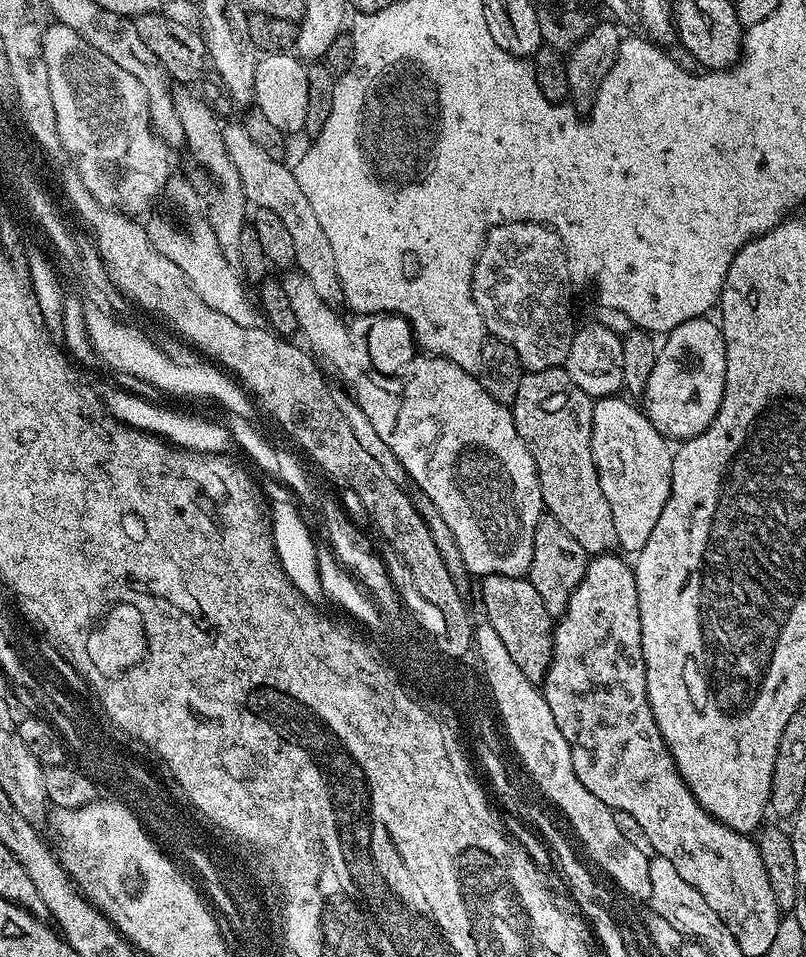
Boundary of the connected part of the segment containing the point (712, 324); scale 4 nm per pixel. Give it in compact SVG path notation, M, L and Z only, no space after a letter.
M701 318L682 322L663 340L654 370L650 370L650 382L646 382L642 408L649 422L669 441L683 442L702 434L722 404L726 386L724 335L715 319Z

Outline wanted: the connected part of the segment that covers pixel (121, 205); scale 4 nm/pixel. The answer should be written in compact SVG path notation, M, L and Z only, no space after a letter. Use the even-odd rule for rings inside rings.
M49 23L44 30L42 38L42 58L46 58L46 66L50 74L50 98L54 98L54 118L58 118L58 138L62 138L62 146L65 153L70 157L71 167L82 178L82 182L90 194L94 194L94 198L106 208L115 208L117 212L127 212L129 216L136 218L141 214L139 212L148 212L152 208L152 203L159 198L167 189L168 178L173 175L172 160L168 157L170 152L169 145L165 144L152 129L152 119L148 113L148 99L142 90L142 86L138 82L138 78L134 78L134 74L126 74L126 70L122 70L122 66L118 66L118 62L114 62L110 58L106 58L106 54L98 51L90 42L86 42L74 30L70 30L70 26Z

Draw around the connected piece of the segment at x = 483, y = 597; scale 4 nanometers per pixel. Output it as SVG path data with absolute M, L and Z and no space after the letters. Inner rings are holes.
M490 574L479 581L480 600L484 603L483 619L498 633L498 638L506 645L510 658L518 665L518 670L530 678L534 685L543 685L544 675L552 661L552 633L554 618L546 610L538 590L522 576Z

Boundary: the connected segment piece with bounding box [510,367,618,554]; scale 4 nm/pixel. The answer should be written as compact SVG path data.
M563 367L525 371L518 394L511 404L514 426L534 458L547 515L552 516L582 550L608 554L617 547L614 514L602 494L592 453L593 397L574 386L574 378Z

